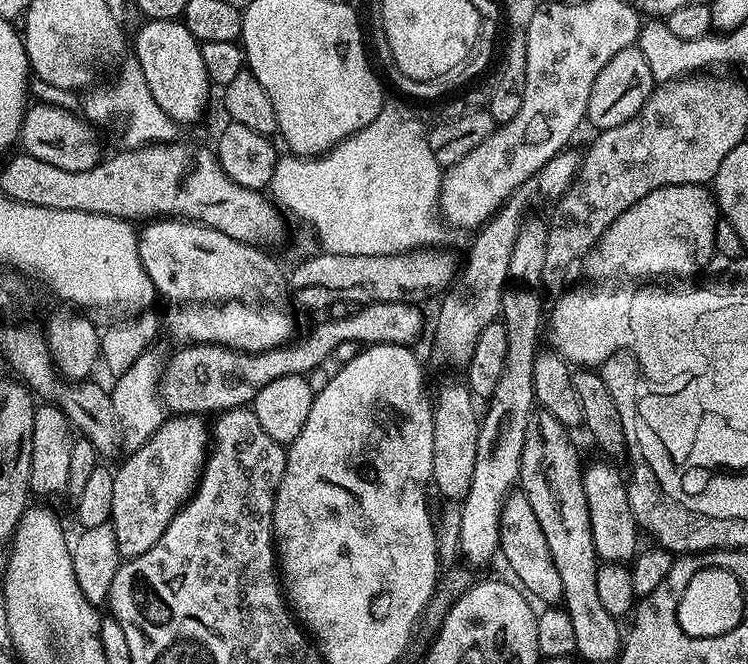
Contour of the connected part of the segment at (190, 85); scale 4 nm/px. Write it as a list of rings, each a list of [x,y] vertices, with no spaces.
[[[152,18],[147,22],[149,24],[142,25],[136,36],[134,56],[140,62],[144,81],[150,86],[150,94],[154,94],[154,102],[158,102],[158,106],[162,106],[165,114],[174,121],[198,119],[208,104],[210,89],[200,53],[201,41],[196,40],[179,19]]]

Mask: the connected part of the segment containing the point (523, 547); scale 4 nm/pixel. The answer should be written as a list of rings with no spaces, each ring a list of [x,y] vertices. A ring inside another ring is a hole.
[[[520,490],[520,502],[504,502],[500,507],[500,546],[499,555],[504,555],[506,563],[512,567],[517,576],[519,587],[529,597],[552,606],[563,601],[564,587],[562,577],[558,574],[558,566],[554,566],[550,546],[546,546],[546,534],[542,534],[542,526],[538,526],[538,514],[534,514],[534,506],[530,506],[528,496]]]

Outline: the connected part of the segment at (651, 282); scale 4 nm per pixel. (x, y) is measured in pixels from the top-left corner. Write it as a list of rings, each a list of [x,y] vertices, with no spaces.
[[[688,183],[655,188],[624,211],[599,239],[601,249],[590,268],[591,279],[557,297],[559,300],[550,314],[555,351],[571,365],[581,367],[594,368],[612,358],[628,340],[628,302],[632,288],[664,292],[664,288],[672,284],[672,272],[688,272],[689,278],[694,280],[715,255],[717,219],[718,208],[711,191],[703,185]]]

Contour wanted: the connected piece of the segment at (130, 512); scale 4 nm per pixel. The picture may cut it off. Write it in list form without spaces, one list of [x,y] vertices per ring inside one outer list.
[[[169,415],[161,428],[157,428],[141,448],[120,469],[114,472],[114,498],[112,499],[112,519],[110,521],[116,535],[116,548],[121,557],[131,558],[150,548],[170,526],[177,512],[188,503],[198,487],[204,465],[210,455],[210,428],[204,425],[203,415]]]

